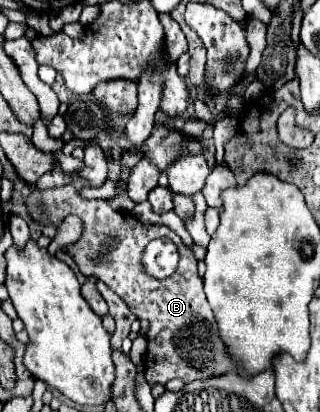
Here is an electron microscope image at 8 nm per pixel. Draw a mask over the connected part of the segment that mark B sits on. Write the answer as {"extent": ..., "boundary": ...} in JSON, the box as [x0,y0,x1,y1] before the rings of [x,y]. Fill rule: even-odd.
{"extent":[26,186,238,386],"boundary":[[[72,186],[50,188],[50,190],[38,190],[36,188],[28,198],[30,198],[30,200],[26,200],[28,202],[28,212],[42,226],[46,226],[46,224],[58,226],[62,222],[64,214],[76,214],[82,220],[84,230],[82,230],[80,240],[66,246],[64,250],[68,250],[68,254],[74,256],[74,260],[80,266],[84,276],[92,274],[92,276],[100,278],[114,294],[118,294],[126,302],[126,306],[130,308],[130,312],[134,316],[138,316],[140,320],[150,322],[148,332],[146,332],[148,348],[146,348],[146,360],[144,360],[144,376],[146,376],[146,382],[150,386],[156,386],[156,384],[164,386],[168,380],[174,380],[174,378],[180,378],[184,382],[194,382],[194,380],[206,380],[206,378],[212,378],[212,376],[222,376],[226,372],[238,372],[236,362],[228,356],[228,348],[226,348],[224,340],[220,338],[216,318],[214,318],[212,308],[210,308],[210,304],[206,300],[206,294],[202,290],[202,280],[200,280],[198,270],[196,270],[196,258],[194,258],[192,250],[188,250],[182,244],[182,240],[178,238],[176,232],[172,232],[170,228],[160,226],[160,224],[140,224],[140,222],[136,222],[136,218],[130,212],[116,212],[104,200],[82,200]],[[162,236],[176,242],[178,252],[180,252],[180,264],[178,264],[178,268],[172,276],[168,276],[164,280],[152,280],[152,278],[148,278],[140,272],[138,262],[140,262],[140,254],[142,254],[144,246],[150,240],[162,238]],[[108,240],[114,240],[114,248],[110,248],[110,252],[104,256],[102,250],[104,250],[104,244]]]}

